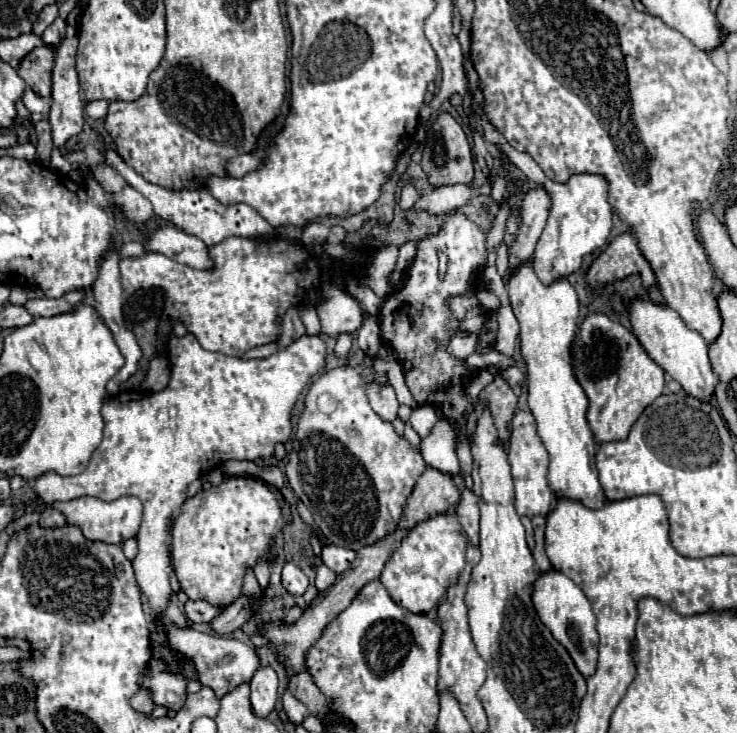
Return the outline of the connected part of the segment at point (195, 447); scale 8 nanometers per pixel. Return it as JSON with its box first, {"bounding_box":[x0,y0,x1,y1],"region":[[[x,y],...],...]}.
{"bounding_box":[35,334,325,618],"region":[[[193,334],[169,340],[169,360],[171,360],[171,380],[163,392],[149,396],[135,396],[131,392],[121,392],[103,404],[101,416],[105,420],[103,440],[95,448],[85,472],[79,476],[59,476],[47,472],[35,480],[35,492],[45,504],[57,500],[75,500],[81,496],[93,496],[105,502],[115,500],[115,494],[131,494],[143,502],[143,520],[139,528],[139,552],[133,560],[133,570],[141,594],[147,600],[147,610],[151,616],[161,618],[169,598],[169,518],[179,514],[183,500],[187,498],[187,486],[213,470],[215,466],[237,458],[255,460],[269,458],[277,442],[287,442],[291,436],[291,408],[307,382],[317,376],[325,366],[325,342],[319,336],[301,336],[291,346],[281,352],[271,354],[263,360],[241,360],[227,354],[207,352],[199,346]]]}

